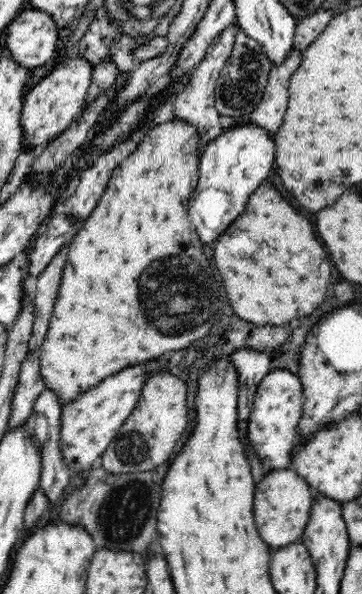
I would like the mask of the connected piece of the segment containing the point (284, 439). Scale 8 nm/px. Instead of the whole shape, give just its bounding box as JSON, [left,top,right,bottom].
[247,369,304,470]

